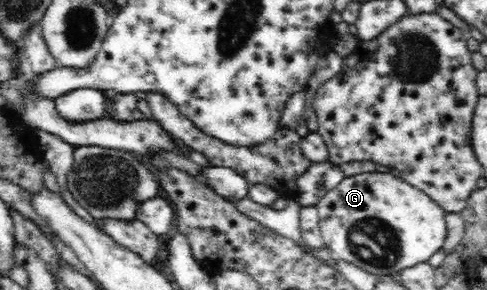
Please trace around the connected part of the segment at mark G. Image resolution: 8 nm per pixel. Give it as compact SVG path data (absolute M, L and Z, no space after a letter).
M390 172L346 175L316 208L323 241L331 253L371 274L396 274L405 266L429 261L445 241L446 211L425 191Z

